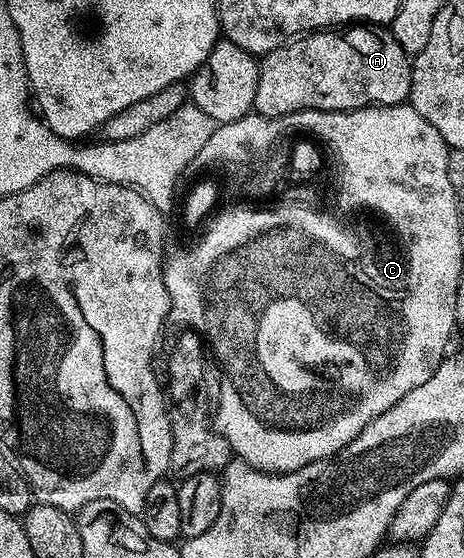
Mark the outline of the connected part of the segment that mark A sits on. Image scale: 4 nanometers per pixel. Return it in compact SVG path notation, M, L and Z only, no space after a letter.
M351 24L346 28L317 30L288 42L286 46L278 46L273 52L262 55L259 62L259 83L253 110L256 114L264 114L266 118L280 118L286 114L295 114L298 110L360 110L366 106L401 106L411 96L411 64L412 59L403 51L401 44L397 44L390 29L372 28L367 24Z

